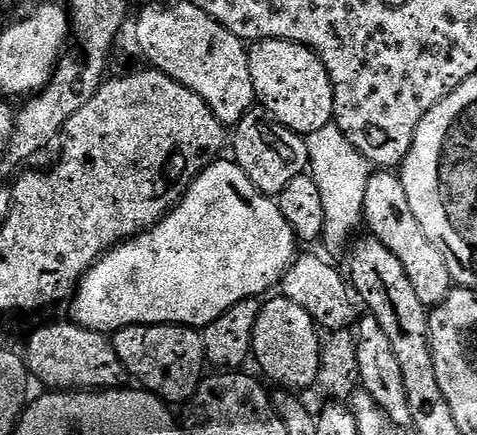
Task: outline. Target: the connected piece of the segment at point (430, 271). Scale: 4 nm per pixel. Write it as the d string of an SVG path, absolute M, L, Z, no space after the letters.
M377 171L370 176L367 195L363 195L363 211L364 228L375 239L379 239L379 243L383 243L383 247L387 247L387 251L399 259L399 263L403 263L403 271L407 271L420 302L426 307L443 303L443 299L447 299L454 288L451 271L447 271L447 259L443 259L431 239L423 235L423 227L419 227L419 219L415 219L415 211L411 211L407 191L403 191L403 183L396 172Z

